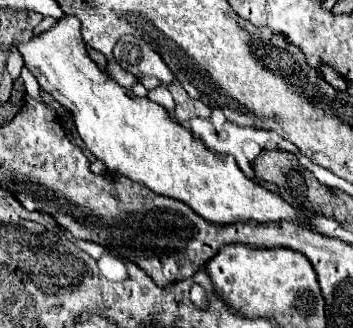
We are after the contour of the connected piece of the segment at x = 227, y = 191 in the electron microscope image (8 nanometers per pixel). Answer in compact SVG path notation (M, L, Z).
M62 16L52 30L20 42L16 48L40 88L52 94L72 114L80 138L110 172L140 182L162 196L176 198L214 224L302 220L300 210L246 178L232 156L210 152L202 142L192 138L190 130L174 122L164 106L134 96L128 88L104 74L86 52L76 16Z

